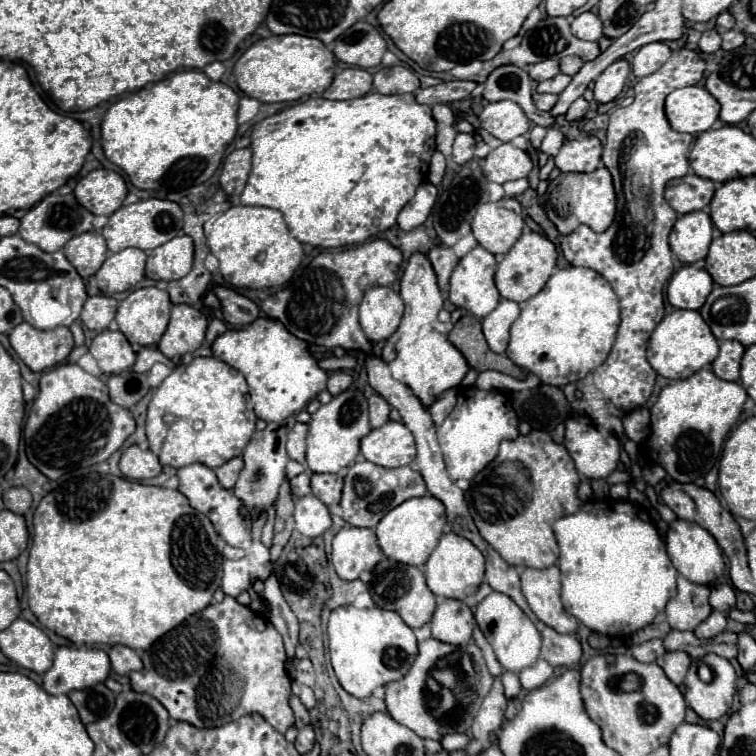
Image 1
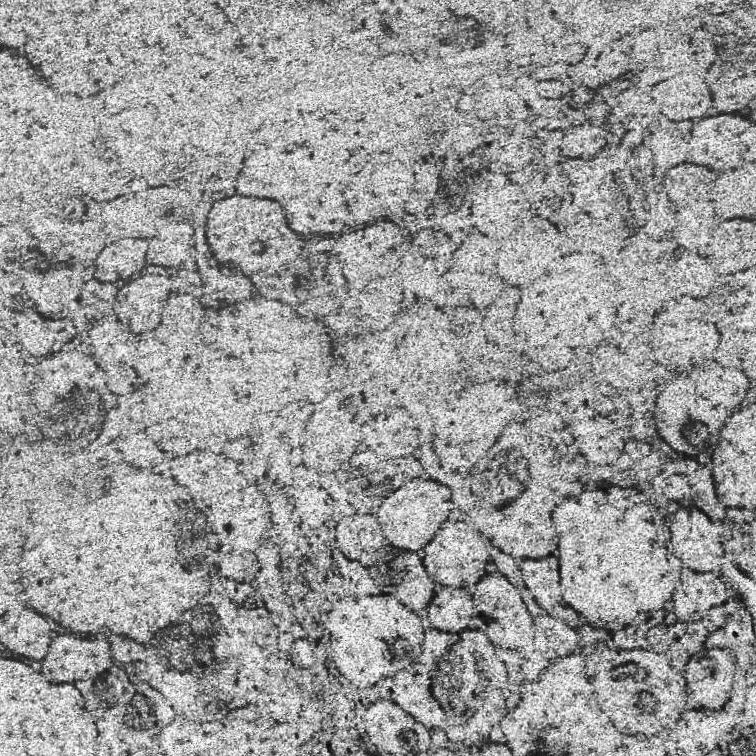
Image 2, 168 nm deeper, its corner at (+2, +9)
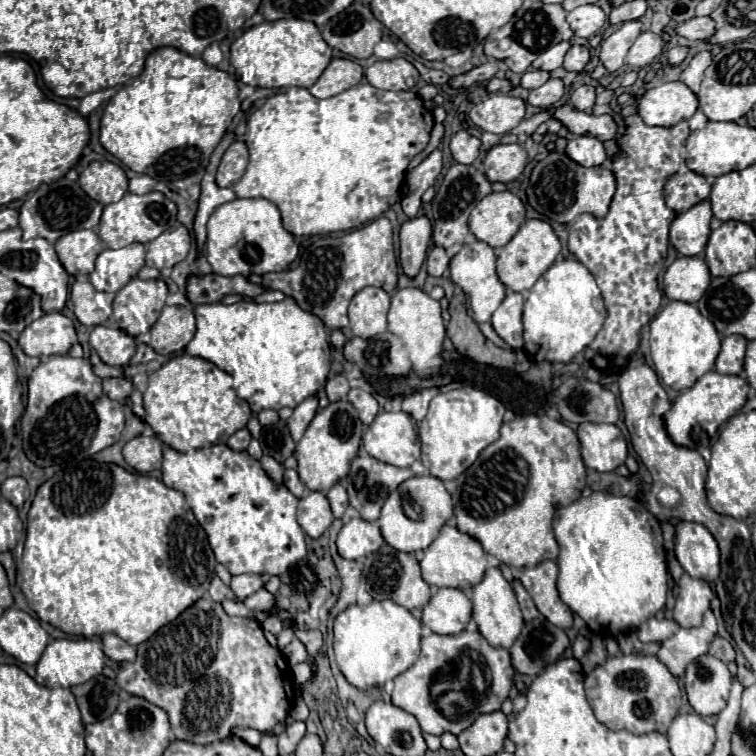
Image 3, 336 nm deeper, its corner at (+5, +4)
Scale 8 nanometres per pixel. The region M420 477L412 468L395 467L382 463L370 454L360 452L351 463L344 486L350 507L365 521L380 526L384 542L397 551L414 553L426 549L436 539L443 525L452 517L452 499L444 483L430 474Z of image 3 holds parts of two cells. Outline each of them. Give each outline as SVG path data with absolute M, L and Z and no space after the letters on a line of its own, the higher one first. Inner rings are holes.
M360 452L351 463L348 476L344 478L344 486L347 490L347 497L350 507L358 511L360 517L365 521L377 522L380 511L388 495L403 483L416 476L416 471L412 468L395 467L382 463L370 454Z
M416 474L407 481L403 481L395 491L392 491L379 514L377 525L384 542L397 551L414 553L418 549L426 549L436 539L443 525L452 517L452 499L450 493L444 489L444 483L430 474L424 477Z

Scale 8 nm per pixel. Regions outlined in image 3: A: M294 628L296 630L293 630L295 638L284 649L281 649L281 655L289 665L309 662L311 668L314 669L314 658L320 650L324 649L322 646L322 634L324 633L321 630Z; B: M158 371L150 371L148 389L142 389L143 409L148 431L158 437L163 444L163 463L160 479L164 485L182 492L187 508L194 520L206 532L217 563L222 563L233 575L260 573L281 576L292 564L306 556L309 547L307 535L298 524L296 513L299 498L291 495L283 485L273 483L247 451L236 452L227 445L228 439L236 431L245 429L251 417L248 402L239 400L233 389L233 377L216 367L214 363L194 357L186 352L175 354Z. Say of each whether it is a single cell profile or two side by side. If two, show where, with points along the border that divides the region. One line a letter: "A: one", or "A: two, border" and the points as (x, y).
A: two, border (295, 638), (305, 647), (309, 661)
B: two, border (226, 444), (212, 444), (187, 452), (180, 452), (167, 445), (163, 446)

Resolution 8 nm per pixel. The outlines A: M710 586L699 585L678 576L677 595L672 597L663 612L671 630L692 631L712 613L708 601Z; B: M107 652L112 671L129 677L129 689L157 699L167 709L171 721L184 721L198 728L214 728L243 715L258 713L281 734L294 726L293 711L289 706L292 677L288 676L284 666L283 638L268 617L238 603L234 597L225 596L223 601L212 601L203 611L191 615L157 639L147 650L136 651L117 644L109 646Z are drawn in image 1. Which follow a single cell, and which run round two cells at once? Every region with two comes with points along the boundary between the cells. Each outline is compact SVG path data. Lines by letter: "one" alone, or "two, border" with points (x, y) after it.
A: one
B: two, border (139, 651), (142, 667), (133, 670), (128, 676)

